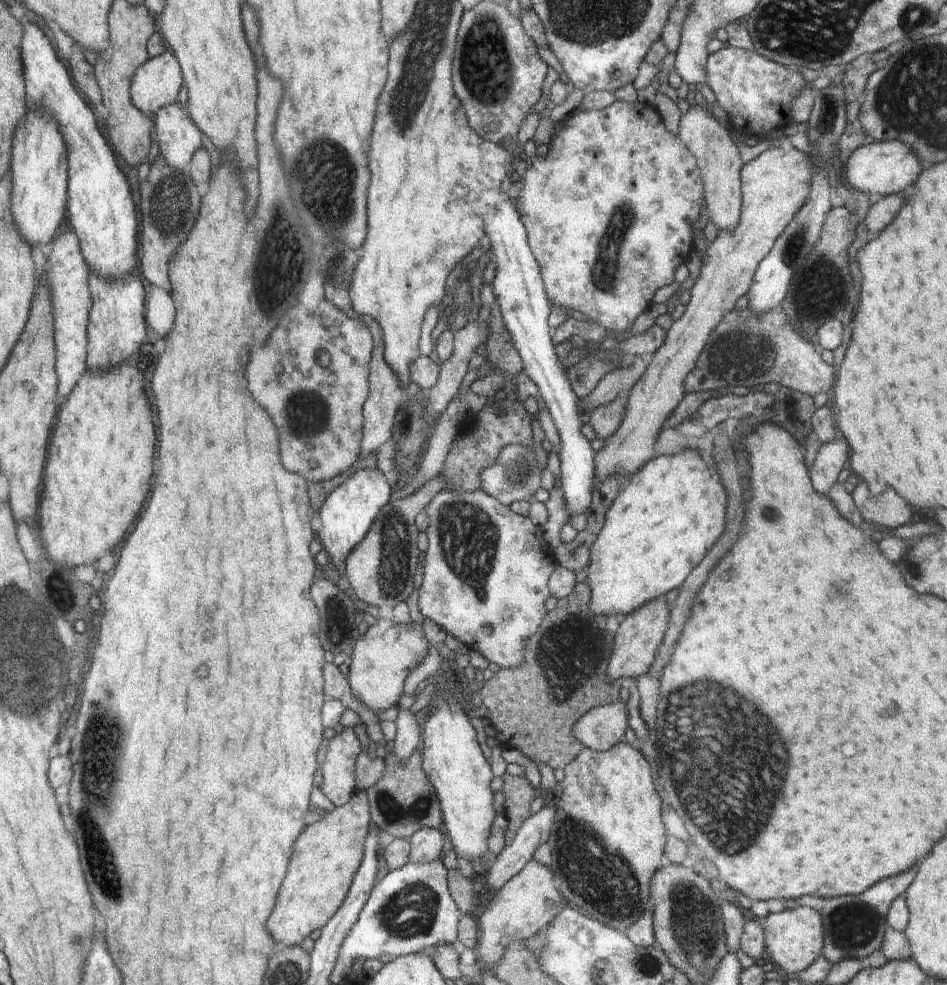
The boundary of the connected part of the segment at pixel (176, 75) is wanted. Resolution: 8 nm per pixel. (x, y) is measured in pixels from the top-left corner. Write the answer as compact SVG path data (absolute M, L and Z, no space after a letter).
M168 49L138 69L133 80L134 102L148 116L155 117L166 105L177 101L183 79L181 65Z

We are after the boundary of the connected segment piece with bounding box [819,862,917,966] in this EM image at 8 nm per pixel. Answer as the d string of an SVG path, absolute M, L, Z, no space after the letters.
M917 862L906 872L881 880L872 885L864 893L856 896L840 896L840 898L826 898L822 911L819 912L824 927L822 956L826 957L831 966L843 958L855 958L866 961L866 956L880 948L882 936L886 930L886 912L892 908L893 902L905 894L909 886L916 880Z

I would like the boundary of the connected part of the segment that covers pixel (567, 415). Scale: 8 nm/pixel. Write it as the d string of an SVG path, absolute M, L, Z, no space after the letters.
M508 196L498 204L488 229L492 249L492 258L496 264L494 281L491 283L496 302L500 306L504 326L512 335L514 346L517 347L524 363L524 372L538 386L546 408L550 412L554 424L562 438L560 450L561 481L567 500L569 516L571 513L582 513L588 508L593 490L593 464L595 451L589 440L582 435L577 406L578 398L573 393L567 379L567 371L563 370L558 361L555 346L552 344L552 332L548 319L551 302L547 297L541 277L539 264L527 241L527 232L515 207L515 200Z

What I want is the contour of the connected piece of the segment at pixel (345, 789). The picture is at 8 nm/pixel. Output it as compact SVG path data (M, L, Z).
M345 727L328 740L320 763L323 782L319 788L336 807L352 800L352 790L356 788L356 748L354 744L348 744L352 729L353 727Z

